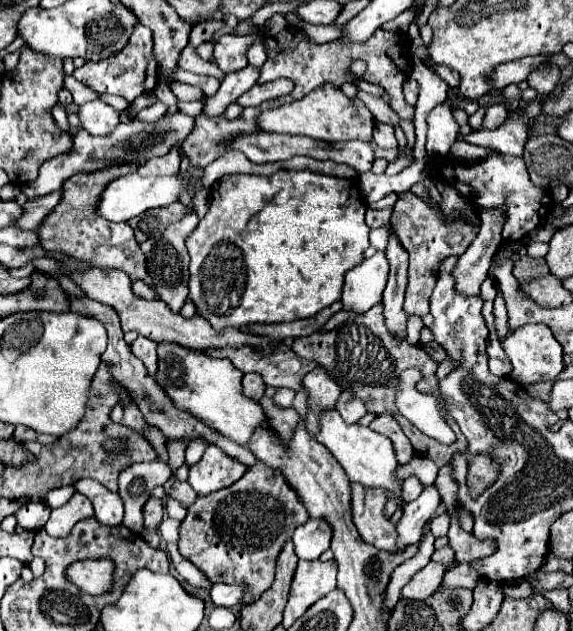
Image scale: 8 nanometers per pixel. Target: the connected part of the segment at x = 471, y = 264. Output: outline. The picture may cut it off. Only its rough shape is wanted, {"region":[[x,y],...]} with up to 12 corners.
{"region":[[481,212],[481,230],[453,268],[455,292],[479,296],[503,228],[503,212]]}

